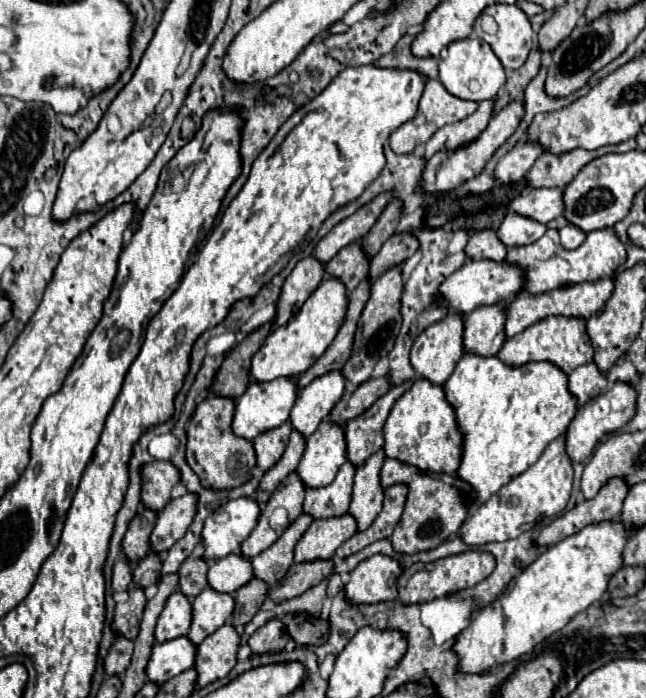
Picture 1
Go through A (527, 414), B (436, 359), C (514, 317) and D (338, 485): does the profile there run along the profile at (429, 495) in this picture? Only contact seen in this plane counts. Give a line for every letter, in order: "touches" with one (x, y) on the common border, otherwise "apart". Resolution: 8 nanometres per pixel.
A: touches (466, 488)
B: apart
C: apart
D: apart

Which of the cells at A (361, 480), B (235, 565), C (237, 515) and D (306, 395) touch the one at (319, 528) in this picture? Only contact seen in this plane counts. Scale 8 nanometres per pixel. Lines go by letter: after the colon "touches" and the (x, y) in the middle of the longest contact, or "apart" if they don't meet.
A: touches (353, 520)
B: apart
C: apart
D: apart

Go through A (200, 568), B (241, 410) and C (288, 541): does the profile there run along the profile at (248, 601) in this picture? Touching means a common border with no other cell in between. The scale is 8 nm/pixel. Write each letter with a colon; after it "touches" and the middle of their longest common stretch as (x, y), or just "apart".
A: apart
B: apart
C: touches (262, 580)

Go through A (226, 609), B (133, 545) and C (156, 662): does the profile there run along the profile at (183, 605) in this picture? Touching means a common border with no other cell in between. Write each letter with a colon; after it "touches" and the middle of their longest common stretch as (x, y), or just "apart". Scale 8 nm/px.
A: touches (191, 617)
B: apart
C: touches (170, 640)

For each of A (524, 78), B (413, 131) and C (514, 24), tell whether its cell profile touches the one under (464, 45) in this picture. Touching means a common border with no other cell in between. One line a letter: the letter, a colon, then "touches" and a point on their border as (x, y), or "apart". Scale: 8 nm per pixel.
A: touches (505, 82)
B: touches (456, 96)
C: touches (492, 50)

